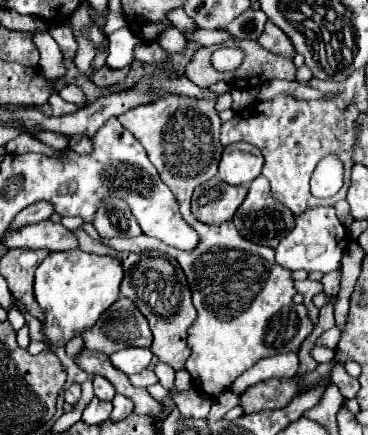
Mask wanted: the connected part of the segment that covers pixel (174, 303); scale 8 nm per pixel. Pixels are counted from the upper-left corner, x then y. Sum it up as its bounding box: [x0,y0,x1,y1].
[121,251,197,371]

